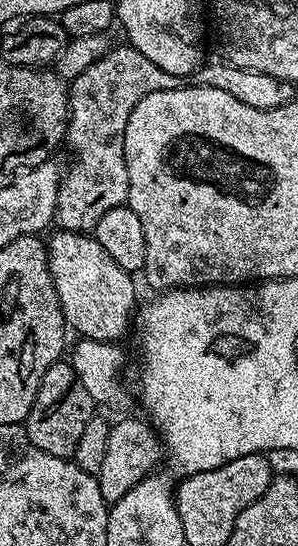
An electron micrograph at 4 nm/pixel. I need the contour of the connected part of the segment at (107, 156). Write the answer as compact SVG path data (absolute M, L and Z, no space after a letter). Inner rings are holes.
M122 44L116 48L108 49L102 54L81 76L70 79L69 82L69 113L67 115L66 145L71 145L75 153L76 162L71 167L66 167L63 182L57 192L57 208L55 216L58 225L64 230L77 230L80 232L94 231L97 220L109 212L109 208L117 208L127 201L129 192L129 172L125 168L125 124L129 124L129 112L149 92L162 90L175 90L181 85L181 79L176 74L165 72L153 64L141 52L130 44Z

